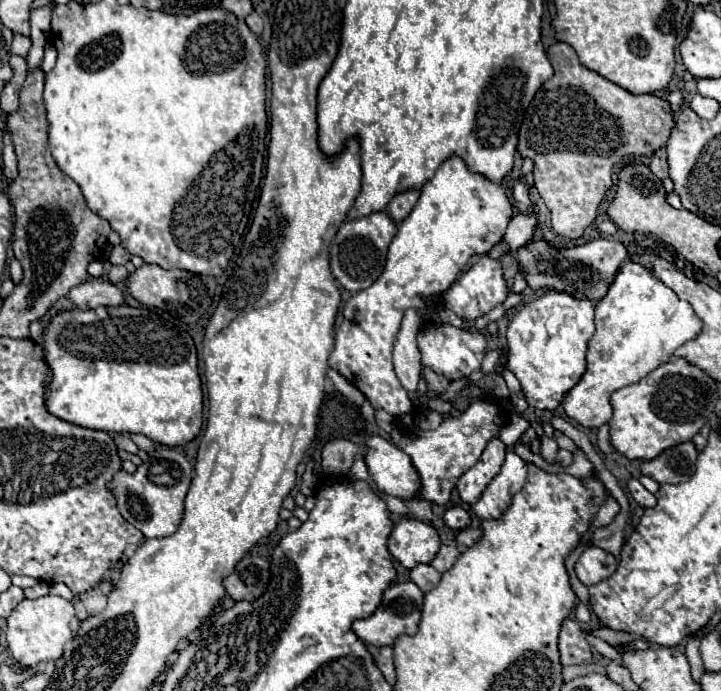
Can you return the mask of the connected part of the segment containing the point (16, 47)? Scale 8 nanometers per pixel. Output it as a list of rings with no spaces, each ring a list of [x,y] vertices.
[[[17,34],[17,36],[13,38],[11,54],[19,54],[19,56],[25,56],[25,54],[29,52],[29,48],[31,48],[31,40],[29,40],[27,36],[23,36],[23,34]]]

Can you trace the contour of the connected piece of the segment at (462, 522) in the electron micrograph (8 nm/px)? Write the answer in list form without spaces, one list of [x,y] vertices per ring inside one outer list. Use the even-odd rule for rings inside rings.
[[[459,506],[449,508],[449,510],[445,512],[443,520],[445,520],[445,524],[447,524],[451,530],[455,530],[455,532],[461,532],[461,530],[465,530],[465,528],[471,524],[469,512],[463,510],[463,508],[459,508]]]

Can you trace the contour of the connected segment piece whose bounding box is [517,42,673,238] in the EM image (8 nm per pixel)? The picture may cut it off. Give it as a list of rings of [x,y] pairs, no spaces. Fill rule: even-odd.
[[[557,42],[547,50],[547,58],[555,68],[551,80],[547,80],[535,94],[527,118],[523,118],[519,130],[517,152],[521,158],[533,160],[535,188],[551,212],[551,226],[557,234],[567,238],[581,238],[585,228],[595,220],[597,208],[605,192],[611,188],[613,166],[627,156],[649,156],[657,148],[667,144],[669,132],[673,128],[673,112],[667,100],[655,94],[631,94],[617,84],[605,80],[597,72],[581,66],[571,46]]]

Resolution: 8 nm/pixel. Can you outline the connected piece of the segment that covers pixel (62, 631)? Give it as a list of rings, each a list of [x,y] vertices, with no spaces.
[[[47,594],[37,600],[19,602],[7,620],[7,632],[5,632],[7,646],[13,654],[13,658],[25,668],[31,668],[45,660],[61,658],[65,644],[73,638],[73,632],[71,632],[73,616],[75,616],[73,604],[59,596]]]

